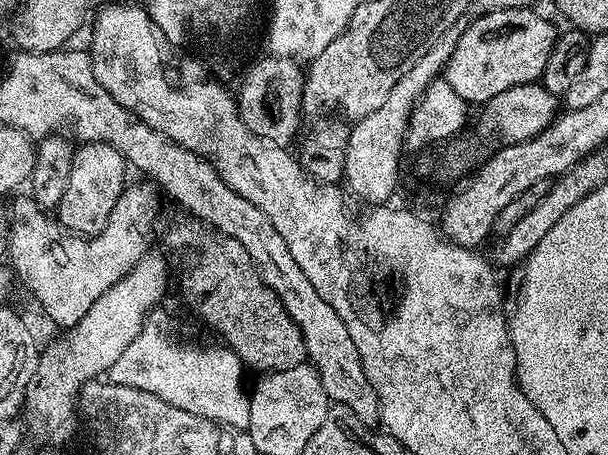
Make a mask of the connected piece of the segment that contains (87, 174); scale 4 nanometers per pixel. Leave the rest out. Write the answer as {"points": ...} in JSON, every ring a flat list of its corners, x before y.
{"points":[[79,143,74,148,68,184,57,208,57,218,68,232,84,237,105,229,113,205,121,197,129,164,123,154,108,143]]}

